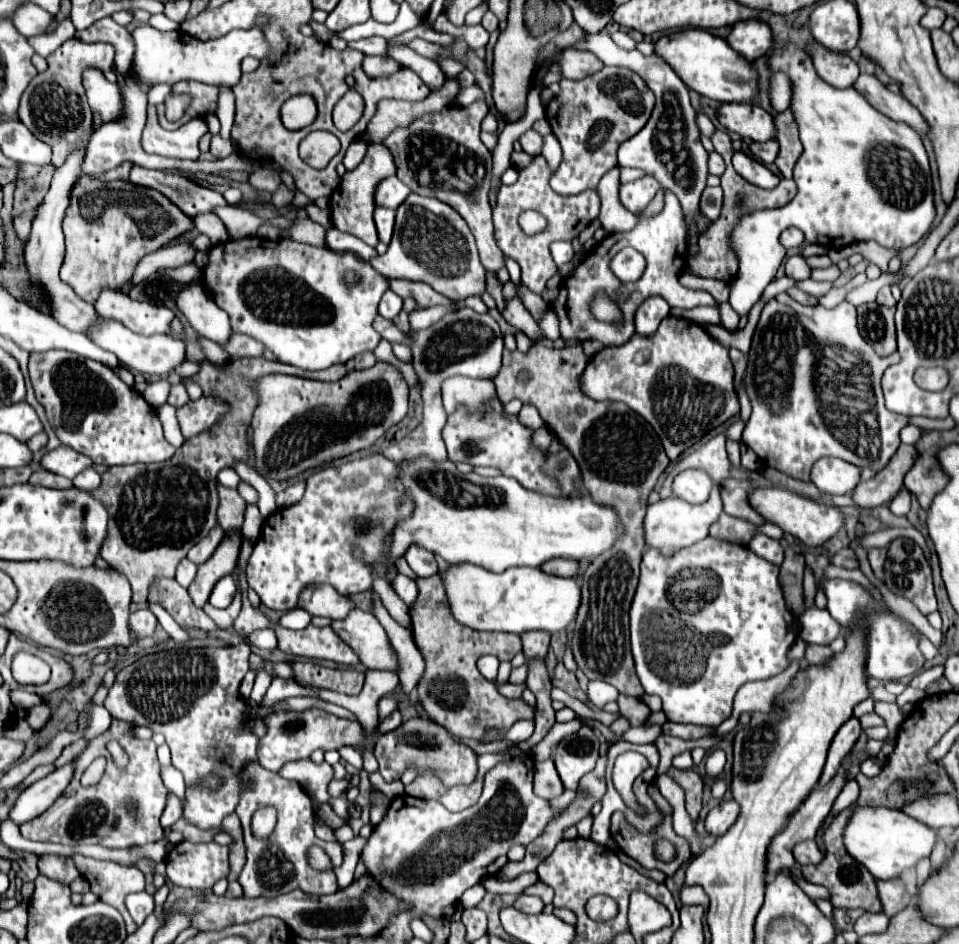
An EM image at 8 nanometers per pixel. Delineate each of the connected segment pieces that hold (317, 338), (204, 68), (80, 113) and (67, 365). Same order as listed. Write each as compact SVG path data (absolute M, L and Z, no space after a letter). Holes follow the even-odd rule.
M252 236L212 246L208 252L208 262L202 268L202 284L210 294L214 294L214 302L230 316L230 326L234 332L256 338L270 352L274 352L280 362L304 370L324 370L376 348L380 334L372 328L372 322L378 314L382 294L388 290L386 278L374 268L334 268L334 264L336 256L332 252L308 250L308 244L290 244L286 240L272 242ZM346 272L356 272L360 280L348 284L344 280Z
M142 24L134 28L132 32L136 42L136 54L134 54L134 74L140 82L148 84L176 84L180 80L196 80L202 84L214 84L214 86L234 86L240 80L240 62L246 56L264 58L268 54L268 44L264 40L264 34L256 28L252 30L232 30L230 34L218 38L218 40L196 40L194 36L172 30L162 32L148 24Z
M78 38L66 40L60 48L56 48L46 60L48 68L32 78L28 88L22 94L20 100L20 110L22 112L22 124L30 128L30 132L52 146L52 164L58 168L66 162L68 154L74 152L76 142L82 140L84 136L88 138L92 132L92 110L88 106L84 86L82 86L82 72L86 68L98 68L102 72L110 70L114 64L114 46L96 42L96 44L86 44Z
M66 350L32 352L28 368L36 400L44 406L46 418L52 424L60 442L78 450L80 454L86 454L88 458L92 458L94 464L126 466L138 462L164 462L176 452L176 448L162 434L162 424L156 416L156 410L142 398L142 394L126 386L112 368Z

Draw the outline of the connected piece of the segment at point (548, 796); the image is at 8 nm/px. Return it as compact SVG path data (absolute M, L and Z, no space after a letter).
M552 760L540 762L534 766L534 792L544 798L544 800L552 800L556 796L560 796L564 792L564 786L560 782L560 776L556 772L556 766Z

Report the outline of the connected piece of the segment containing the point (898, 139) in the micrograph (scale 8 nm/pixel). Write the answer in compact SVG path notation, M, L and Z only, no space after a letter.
M774 40L766 64L772 72L784 72L792 84L794 96L790 100L790 110L794 114L794 122L798 124L804 152L794 168L794 180L798 184L798 194L794 200L782 208L740 214L734 230L730 232L730 248L740 264L738 276L730 288L730 306L740 316L750 312L750 308L760 300L764 288L776 278L776 272L786 256L786 248L781 245L779 238L782 230L788 226L800 228L804 236L808 236L810 244L822 244L826 248L842 248L860 240L876 240L884 248L904 250L924 238L934 222L930 164L922 140L912 126L886 118L882 112L874 110L854 88L840 90L826 84L822 78L818 78L812 58L796 44L778 44Z

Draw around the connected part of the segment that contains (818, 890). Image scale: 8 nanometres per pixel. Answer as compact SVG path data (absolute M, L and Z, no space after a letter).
M783 870L782 872L788 873L790 876L792 876L792 878L794 878L794 881L813 900L816 900L816 899L819 899L819 898L822 898L822 899L825 899L825 900L828 900L828 901L830 900L830 892L826 887L807 882L803 878L792 874L790 871Z

